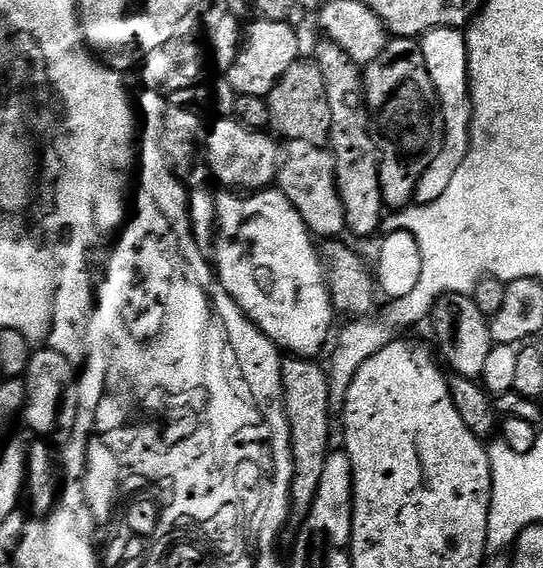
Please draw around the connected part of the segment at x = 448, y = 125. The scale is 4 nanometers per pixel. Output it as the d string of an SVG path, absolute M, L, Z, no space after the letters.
M439 28L427 32L420 39L420 43L423 56L427 60L427 68L431 72L431 80L435 80L437 95L441 101L441 111L445 117L445 147L441 149L439 156L435 156L431 168L423 172L415 195L418 203L426 204L439 200L439 196L447 192L447 184L451 184L451 176L459 172L463 160L469 154L473 99L469 80L469 44L466 35L457 28Z

